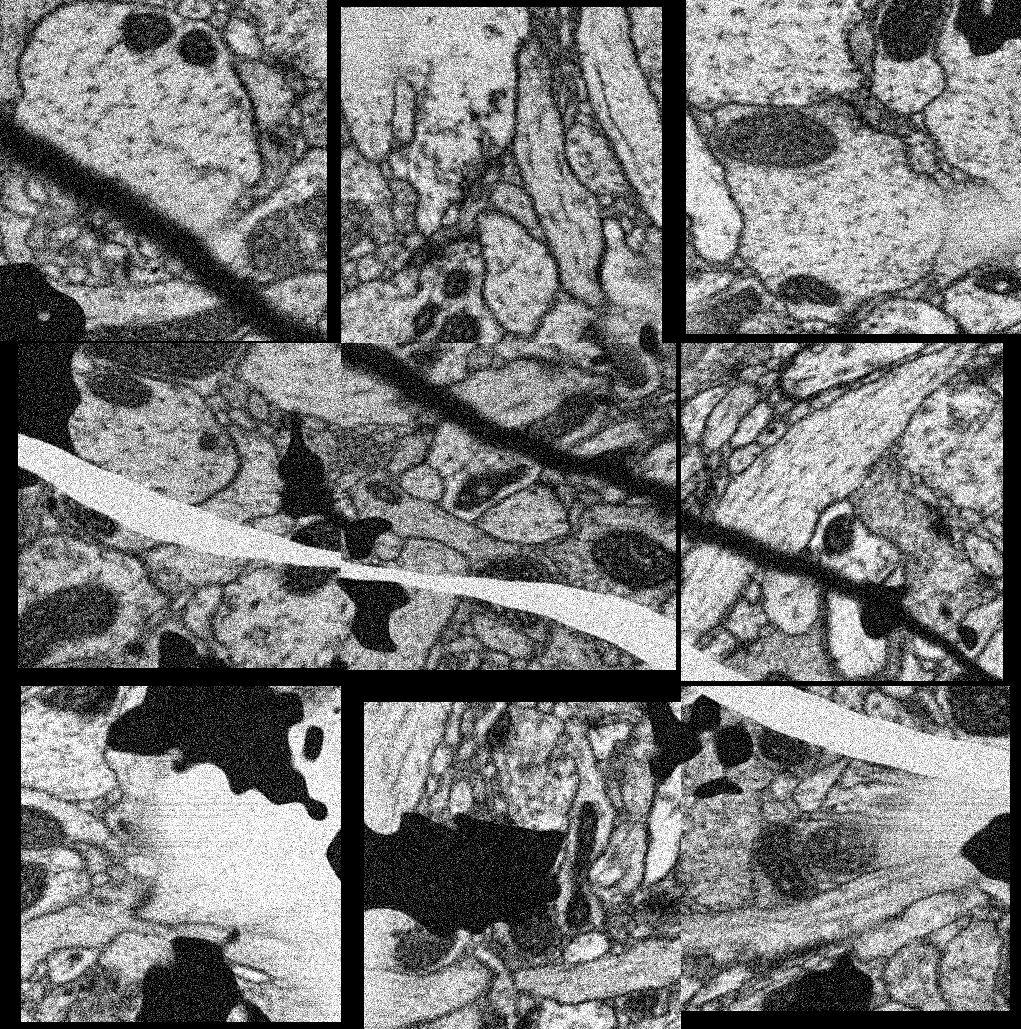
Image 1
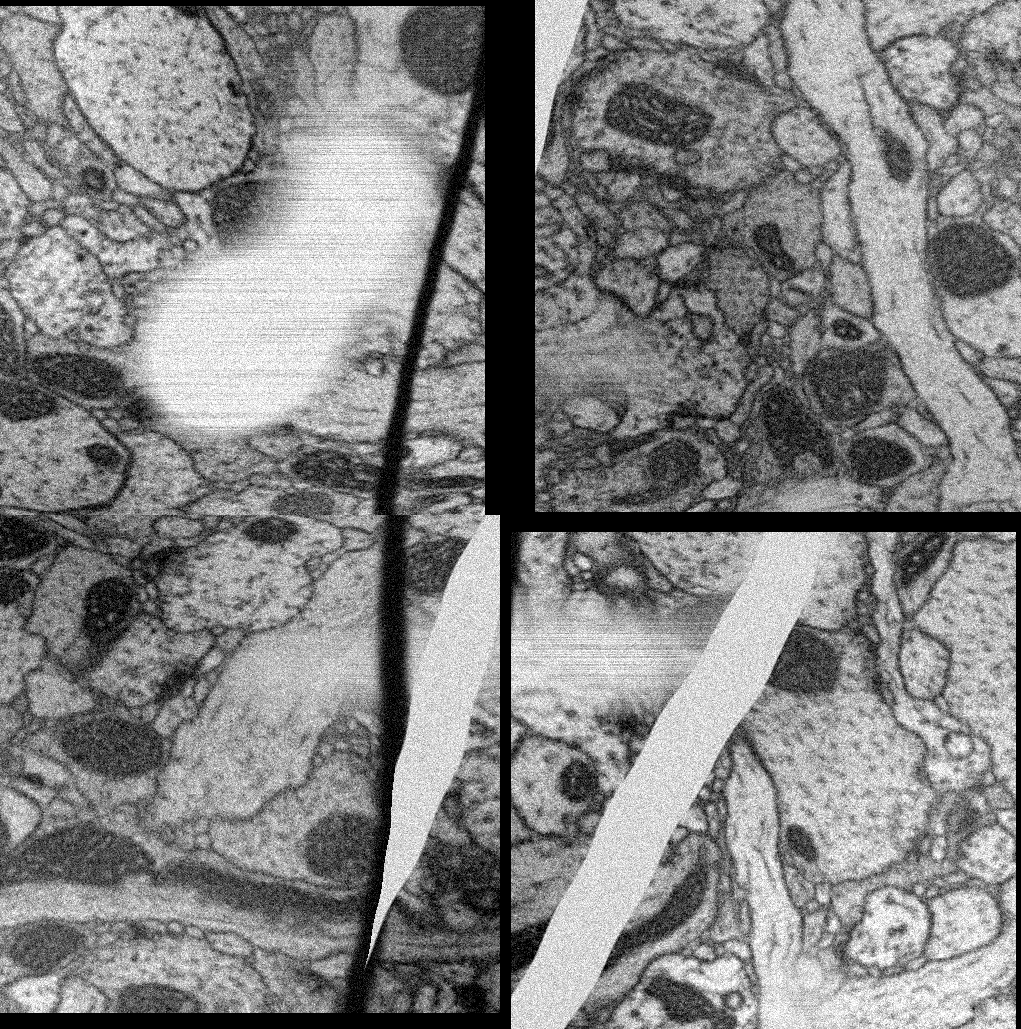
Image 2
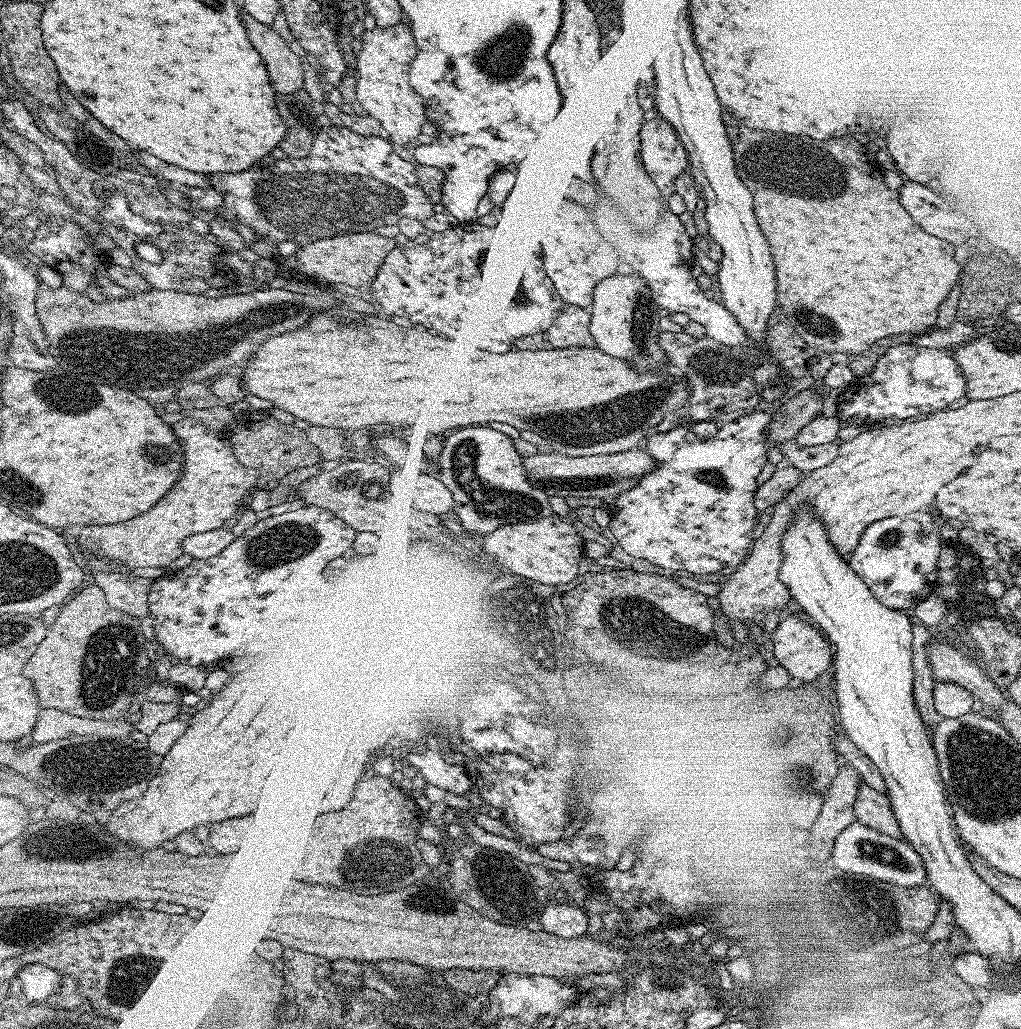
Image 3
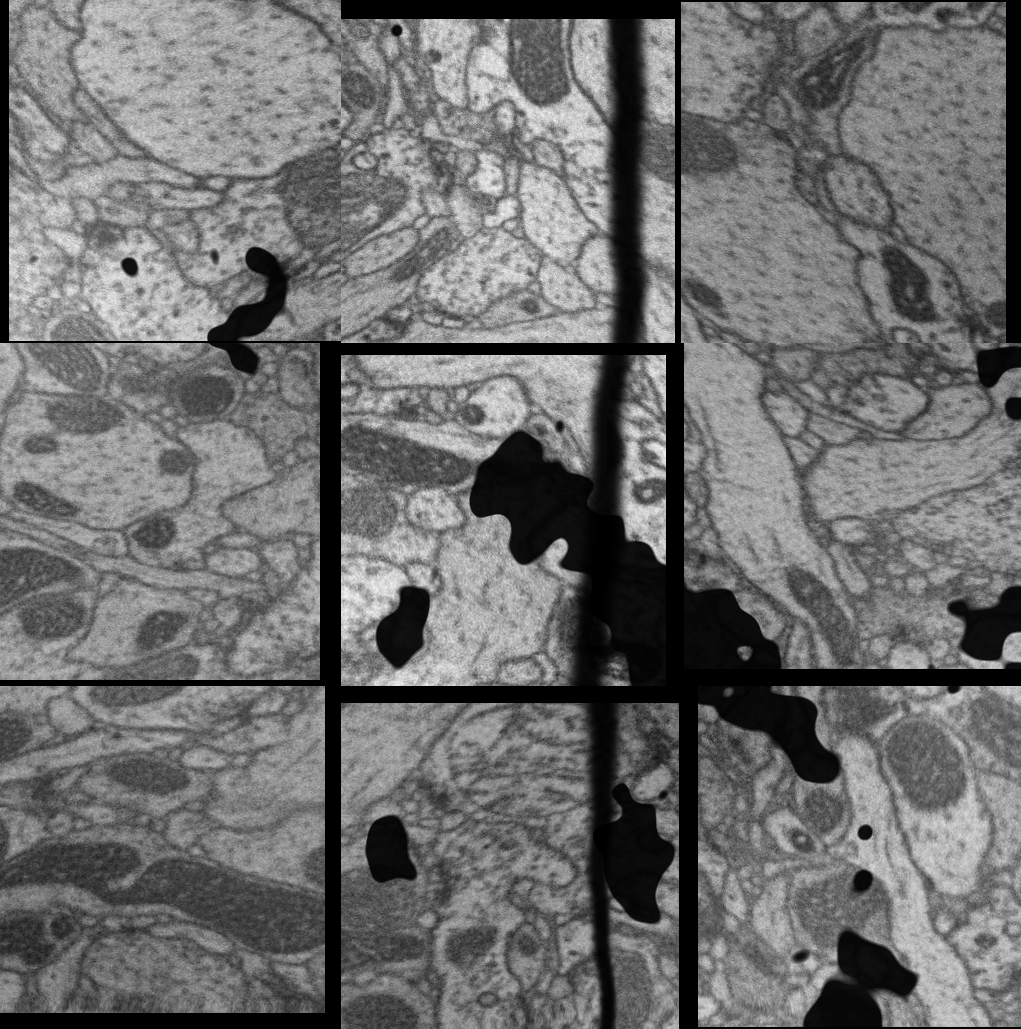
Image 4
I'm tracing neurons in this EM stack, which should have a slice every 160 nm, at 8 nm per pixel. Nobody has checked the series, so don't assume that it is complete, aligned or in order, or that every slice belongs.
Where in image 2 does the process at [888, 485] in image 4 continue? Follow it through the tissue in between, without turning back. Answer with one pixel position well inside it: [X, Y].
[869, 1026]

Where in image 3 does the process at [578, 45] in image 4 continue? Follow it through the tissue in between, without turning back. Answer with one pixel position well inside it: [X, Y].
[616, 158]

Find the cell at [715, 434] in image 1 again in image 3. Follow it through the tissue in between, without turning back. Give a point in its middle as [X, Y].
[790, 418]

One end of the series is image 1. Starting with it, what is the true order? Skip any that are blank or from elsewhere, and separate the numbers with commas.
1, 3, 2, 4

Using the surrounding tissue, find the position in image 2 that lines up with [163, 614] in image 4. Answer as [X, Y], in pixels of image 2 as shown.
[109, 573]

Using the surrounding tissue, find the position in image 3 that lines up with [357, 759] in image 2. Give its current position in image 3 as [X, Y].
[392, 783]

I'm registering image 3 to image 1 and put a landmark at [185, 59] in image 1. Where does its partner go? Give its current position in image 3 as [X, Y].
[213, 17]

